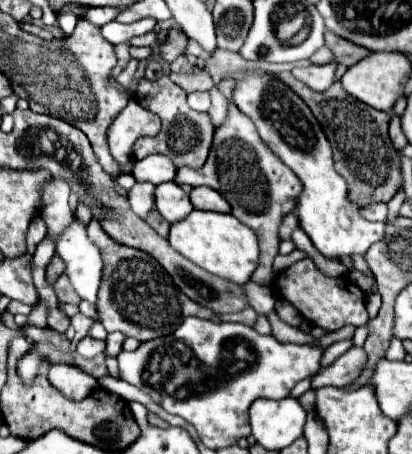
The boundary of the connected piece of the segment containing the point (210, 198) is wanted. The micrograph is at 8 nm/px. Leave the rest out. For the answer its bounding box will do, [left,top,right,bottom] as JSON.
[190,187,230,213]

